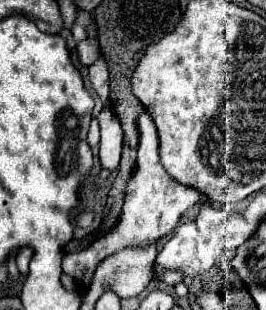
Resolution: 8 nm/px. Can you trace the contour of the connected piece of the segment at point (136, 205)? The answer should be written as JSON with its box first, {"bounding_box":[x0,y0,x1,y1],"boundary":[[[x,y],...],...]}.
{"bounding_box":[63,113,201,287],"boundary":[[[141,113],[137,129],[139,129],[137,167],[135,167],[133,177],[127,183],[121,221],[107,235],[103,235],[101,239],[97,239],[93,245],[89,245],[87,249],[83,249],[81,253],[65,255],[65,259],[63,259],[63,271],[67,275],[71,275],[79,283],[79,287],[87,287],[91,283],[95,267],[105,257],[117,253],[123,247],[145,245],[145,243],[151,243],[151,241],[157,241],[157,239],[165,237],[167,233],[171,233],[177,227],[179,219],[183,217],[183,213],[187,209],[191,209],[193,205],[201,203],[201,195],[195,189],[177,183],[169,173],[165,173],[165,169],[161,165],[161,159],[159,159],[157,129],[155,129],[155,123],[151,121],[151,117],[147,113]]]}

